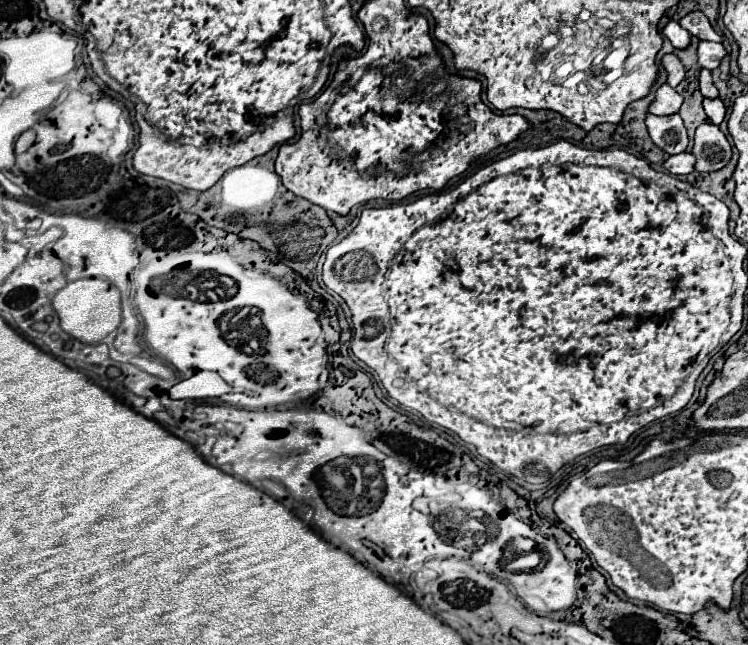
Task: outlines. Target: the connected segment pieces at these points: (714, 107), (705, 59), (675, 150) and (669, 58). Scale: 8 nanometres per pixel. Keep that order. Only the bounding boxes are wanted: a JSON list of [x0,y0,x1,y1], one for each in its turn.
[[704,98,726,126],[698,42,726,70],[646,114,688,156],[662,54,686,88]]

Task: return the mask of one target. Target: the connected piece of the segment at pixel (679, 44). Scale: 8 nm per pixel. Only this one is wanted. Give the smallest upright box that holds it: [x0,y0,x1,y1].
[662,22,692,50]

